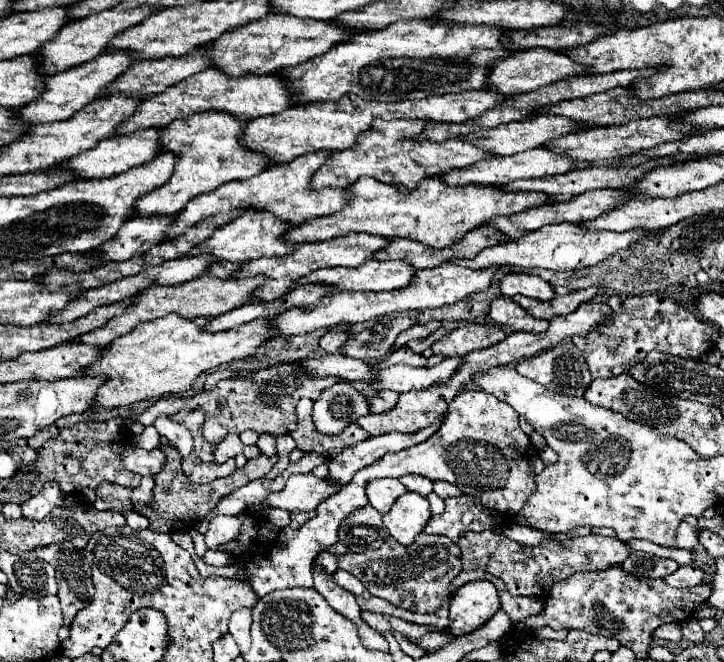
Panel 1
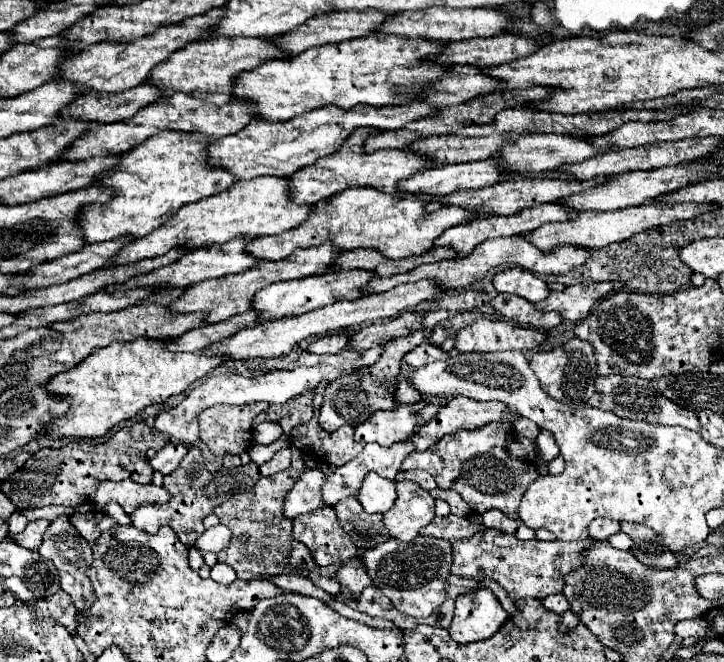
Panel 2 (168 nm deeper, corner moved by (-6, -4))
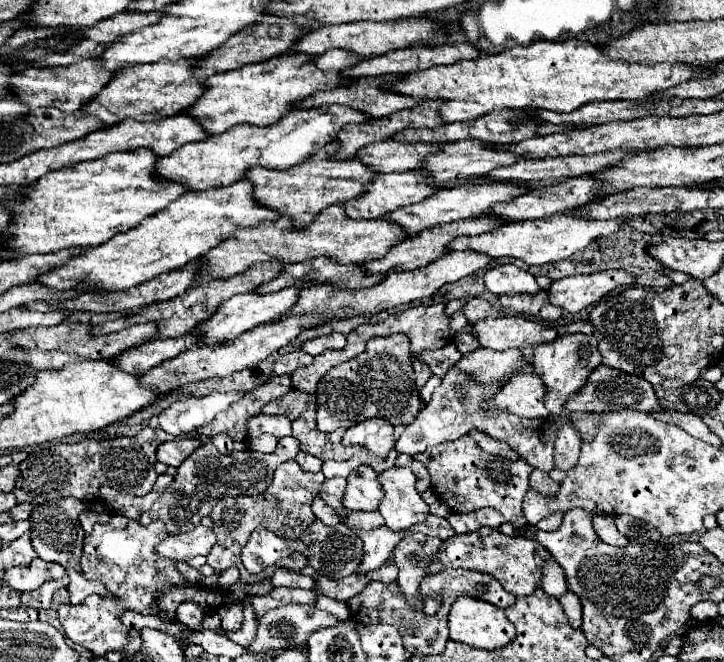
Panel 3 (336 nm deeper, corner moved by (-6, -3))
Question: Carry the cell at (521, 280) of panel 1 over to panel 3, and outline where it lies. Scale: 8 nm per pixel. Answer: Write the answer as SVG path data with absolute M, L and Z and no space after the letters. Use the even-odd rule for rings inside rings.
M500 264L500 266L490 268L484 274L484 284L496 296L502 296L502 294L538 294L542 290L530 272L524 272L514 264Z

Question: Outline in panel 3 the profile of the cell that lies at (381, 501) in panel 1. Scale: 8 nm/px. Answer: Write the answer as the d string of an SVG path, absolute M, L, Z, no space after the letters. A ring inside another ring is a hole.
M358 466L348 476L348 488L344 494L344 504L350 510L378 510L384 498L378 474L370 466Z

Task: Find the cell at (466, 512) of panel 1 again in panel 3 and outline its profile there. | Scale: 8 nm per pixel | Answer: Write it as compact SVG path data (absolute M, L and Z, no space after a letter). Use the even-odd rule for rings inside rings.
M430 514L426 518L426 522L422 522L418 526L412 526L410 532L422 532L422 534L428 534L428 536L436 536L440 540L448 540L450 536L456 534L446 518L440 518L440 516L434 516L434 514Z

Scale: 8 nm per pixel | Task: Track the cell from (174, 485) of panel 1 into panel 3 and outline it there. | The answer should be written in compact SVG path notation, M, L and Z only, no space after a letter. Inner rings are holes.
M292 436L280 438L276 450L272 454L262 454L254 450L244 452L232 452L232 454L220 454L210 442L196 448L180 466L178 474L174 476L174 482L168 486L168 490L154 502L154 506L140 516L140 524L150 524L152 520L162 520L170 534L180 534L194 530L204 516L212 512L216 502L224 496L256 496L264 492L270 482L272 474L278 464L294 460L300 446Z

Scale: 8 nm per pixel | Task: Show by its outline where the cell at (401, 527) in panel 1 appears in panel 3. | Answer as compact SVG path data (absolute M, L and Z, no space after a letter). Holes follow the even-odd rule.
M410 468L384 470L380 474L380 482L386 494L378 510L390 530L408 530L410 526L426 520L430 514L428 504L416 490L416 476Z

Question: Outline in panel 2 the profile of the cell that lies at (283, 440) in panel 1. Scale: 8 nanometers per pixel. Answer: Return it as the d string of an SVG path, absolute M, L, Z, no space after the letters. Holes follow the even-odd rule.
M292 447L290 469L260 479L252 491L234 495L234 499L228 499L226 503L214 509L214 515L220 519L220 523L224 523L232 531L232 541L222 553L218 553L218 561L236 569L236 575L240 579L272 579L280 575L274 557L290 557L292 543L294 543L292 519L286 519L282 515L282 503L290 487L294 487L294 483L298 481L302 467L306 467L302 455L296 447ZM256 491L260 495L256 495Z

